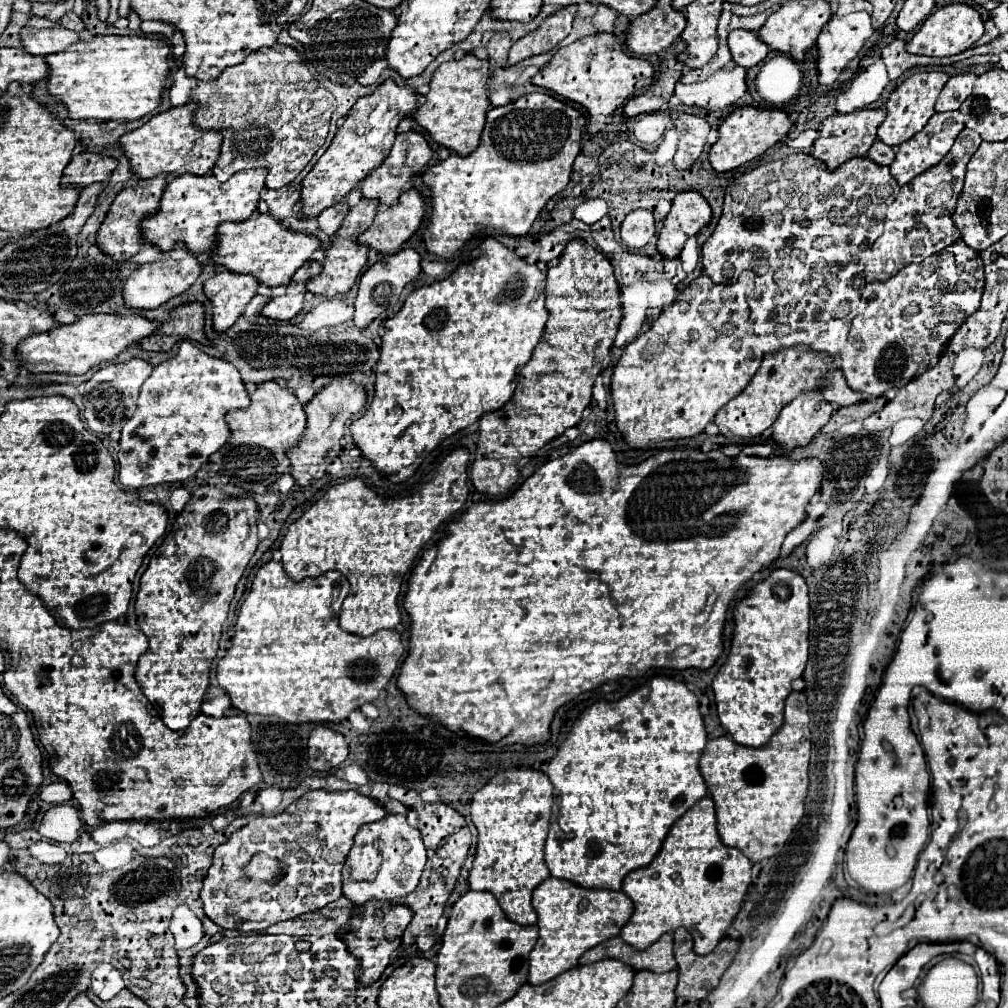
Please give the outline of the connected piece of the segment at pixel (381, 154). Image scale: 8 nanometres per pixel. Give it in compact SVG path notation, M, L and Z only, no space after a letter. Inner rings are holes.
M389 79L381 83L373 95L361 97L353 105L323 157L315 163L315 167L301 183L301 213L305 219L317 217L323 209L339 203L351 189L359 185L361 179L365 179L365 175L369 175L383 163L383 159L391 151L399 121L415 111L415 97L417 95L411 87L399 87Z

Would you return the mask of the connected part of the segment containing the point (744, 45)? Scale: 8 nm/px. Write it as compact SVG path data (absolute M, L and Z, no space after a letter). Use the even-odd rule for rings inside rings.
M743 29L731 31L727 37L727 45L733 61L745 69L751 69L761 61L765 61L769 53L769 47L761 43L753 31L743 31Z

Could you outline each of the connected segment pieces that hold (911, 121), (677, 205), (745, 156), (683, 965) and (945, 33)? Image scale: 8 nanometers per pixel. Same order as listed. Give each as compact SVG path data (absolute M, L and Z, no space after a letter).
M931 71L931 73L915 73L909 79L905 79L901 85L897 85L897 89L891 93L889 101L885 103L887 117L877 131L877 139L889 147L897 147L897 145L909 141L915 133L919 133L925 127L925 123L931 119L931 115L935 113L933 105L935 105L941 89L945 87L947 79L949 79L947 73Z
M697 191L677 193L673 207L659 231L657 249L661 255L673 259L681 253L685 241L699 233L711 221L711 207Z
M737 107L719 127L719 139L711 147L709 161L715 171L731 171L739 165L753 161L763 155L769 147L779 143L791 129L791 119L783 109L757 109L757 107Z
M677 929L673 933L673 951L675 951L675 961L677 961L677 971L679 971L679 983L675 987L677 997L687 997L687 999L705 999L709 991L713 991L721 979L721 975L725 973L725 969L731 965L737 949L739 949L739 941L735 939L721 939L719 945L709 953L709 955L695 955L693 951L693 939L685 929Z
M951 3L951 5L939 7L933 15L927 17L927 21L919 27L919 31L907 43L907 51L913 53L913 55L949 57L949 55L957 55L957 53L961 53L965 49L971 49L981 35L983 35L981 15L973 7L969 7L965 3Z

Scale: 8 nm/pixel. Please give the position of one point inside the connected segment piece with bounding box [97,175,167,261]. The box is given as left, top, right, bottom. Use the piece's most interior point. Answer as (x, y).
(119, 237)

